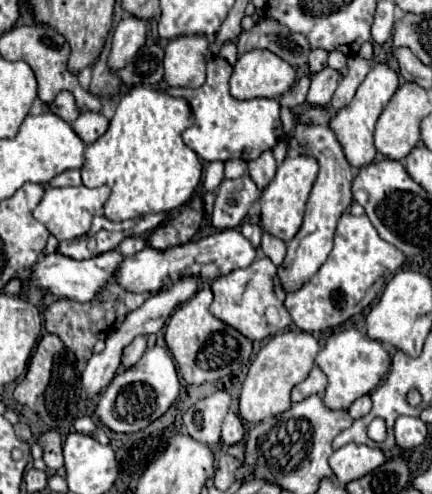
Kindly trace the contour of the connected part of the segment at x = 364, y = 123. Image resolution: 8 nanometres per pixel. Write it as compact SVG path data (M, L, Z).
M386 61L376 63L368 75L364 77L364 81L360 83L354 99L350 101L348 107L342 107L330 121L330 129L336 133L336 139L340 141L344 155L348 159L348 163L356 169L370 165L372 159L376 157L376 149L372 143L374 137L374 125L382 113L382 109L388 105L388 101L392 99L392 95L396 93L400 81L398 81L398 71L394 71Z

